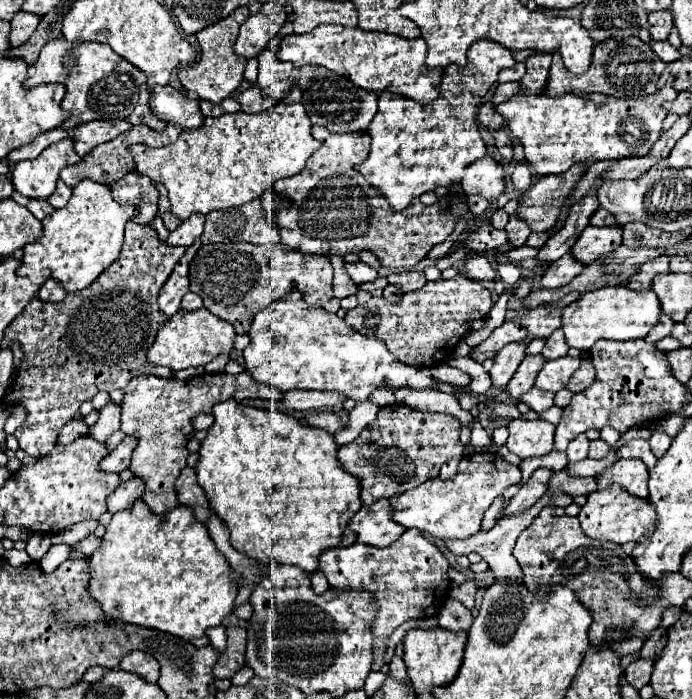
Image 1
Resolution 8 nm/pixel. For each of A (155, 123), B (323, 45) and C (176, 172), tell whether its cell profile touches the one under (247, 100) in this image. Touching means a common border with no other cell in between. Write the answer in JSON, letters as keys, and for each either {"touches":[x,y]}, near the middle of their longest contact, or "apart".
{"A":"apart","B":"apart","C":{"touches":[257,113]}}

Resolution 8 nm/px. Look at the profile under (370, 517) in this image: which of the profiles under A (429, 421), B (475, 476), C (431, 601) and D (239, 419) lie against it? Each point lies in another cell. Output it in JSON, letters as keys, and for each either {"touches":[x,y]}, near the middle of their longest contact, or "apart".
{"A":{"touches":[376,501]},"B":{"touches":[392,515]},"C":{"touches":[380,547]},"D":{"touches":[349,522]}}

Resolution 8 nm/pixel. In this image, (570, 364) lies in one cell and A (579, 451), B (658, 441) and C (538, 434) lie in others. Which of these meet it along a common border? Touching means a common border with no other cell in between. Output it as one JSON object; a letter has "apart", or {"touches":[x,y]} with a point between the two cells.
{"A":"apart","B":"apart","C":"apart"}

